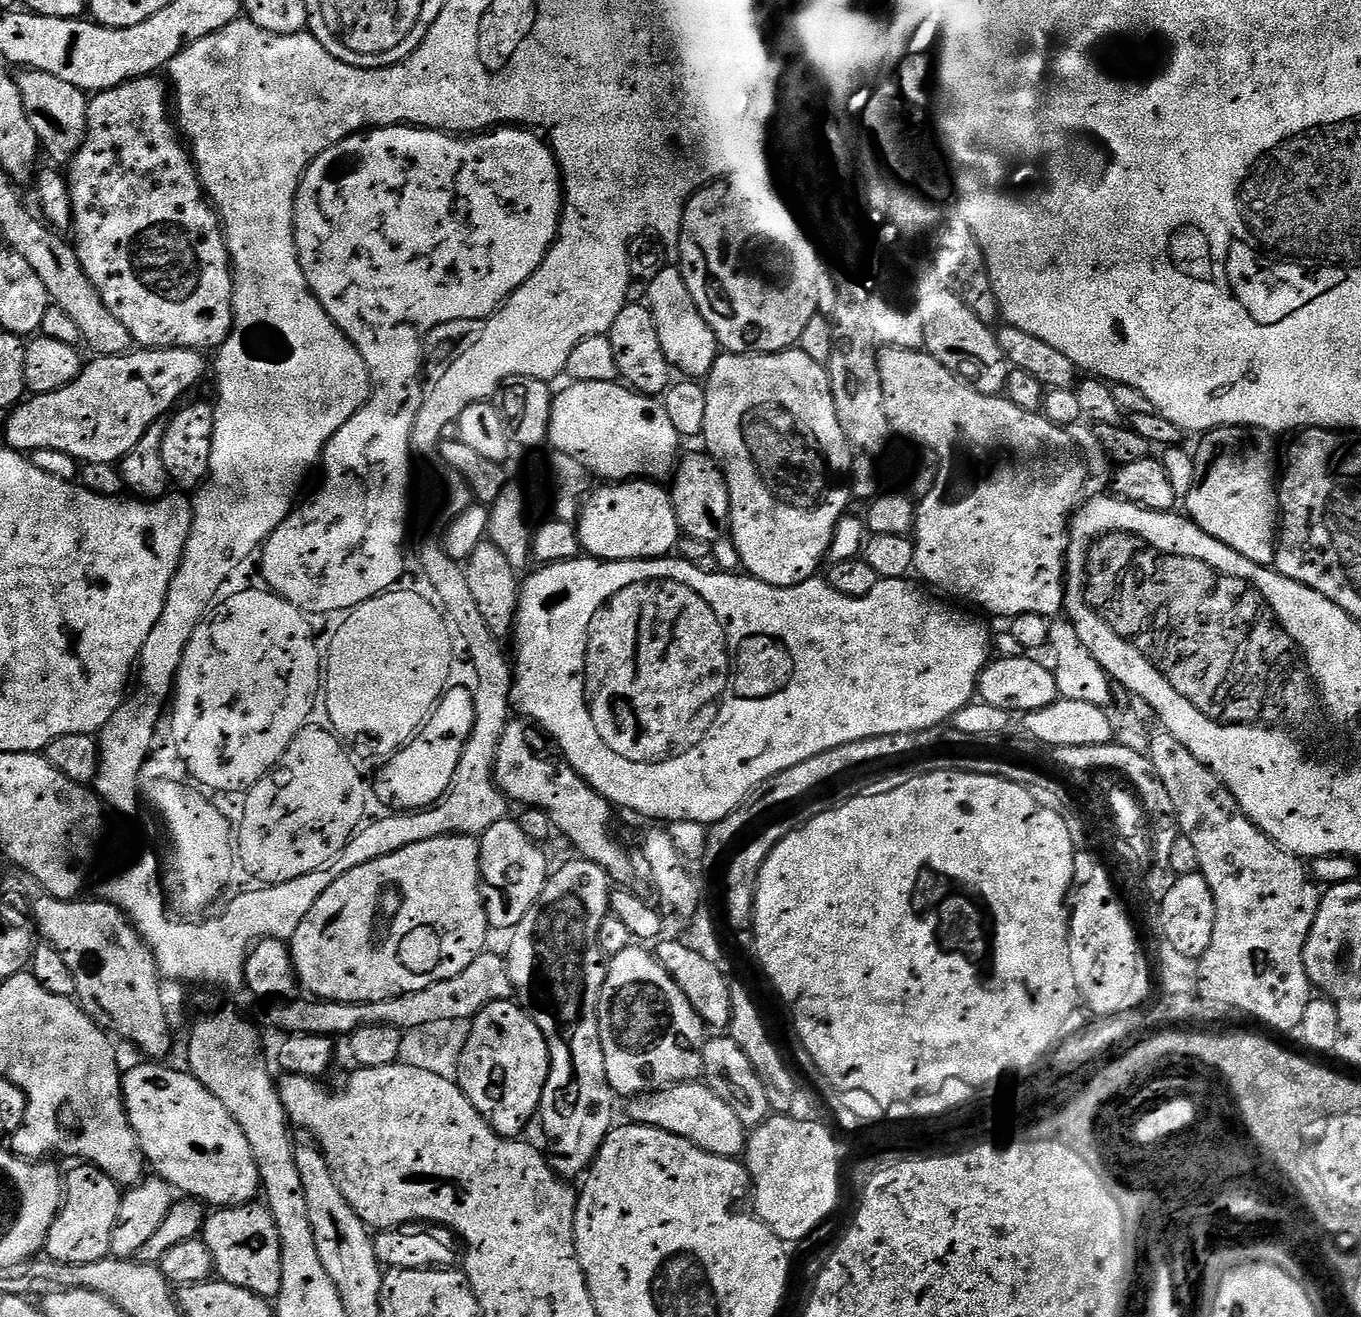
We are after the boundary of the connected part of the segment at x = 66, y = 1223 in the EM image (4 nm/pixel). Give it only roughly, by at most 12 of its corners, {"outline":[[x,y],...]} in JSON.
{"outline":[[84,1162],[63,1177],[43,1251],[58,1262],[110,1255],[121,1185]]}

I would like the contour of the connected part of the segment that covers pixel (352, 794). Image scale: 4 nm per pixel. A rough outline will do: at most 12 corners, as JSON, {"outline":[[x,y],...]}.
{"outline":[[325,729],[254,786],[238,860],[264,886],[327,868],[365,773]]}

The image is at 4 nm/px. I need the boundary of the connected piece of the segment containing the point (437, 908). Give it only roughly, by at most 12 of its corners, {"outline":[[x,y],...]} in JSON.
{"outline":[[480,842],[343,872],[290,941],[322,1000],[462,974],[490,935]]}

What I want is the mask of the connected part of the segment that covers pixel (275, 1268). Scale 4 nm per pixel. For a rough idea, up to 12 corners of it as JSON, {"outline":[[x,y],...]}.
{"outline":[[263,1202],[217,1207],[202,1238],[217,1277],[280,1293],[278,1226]]}

